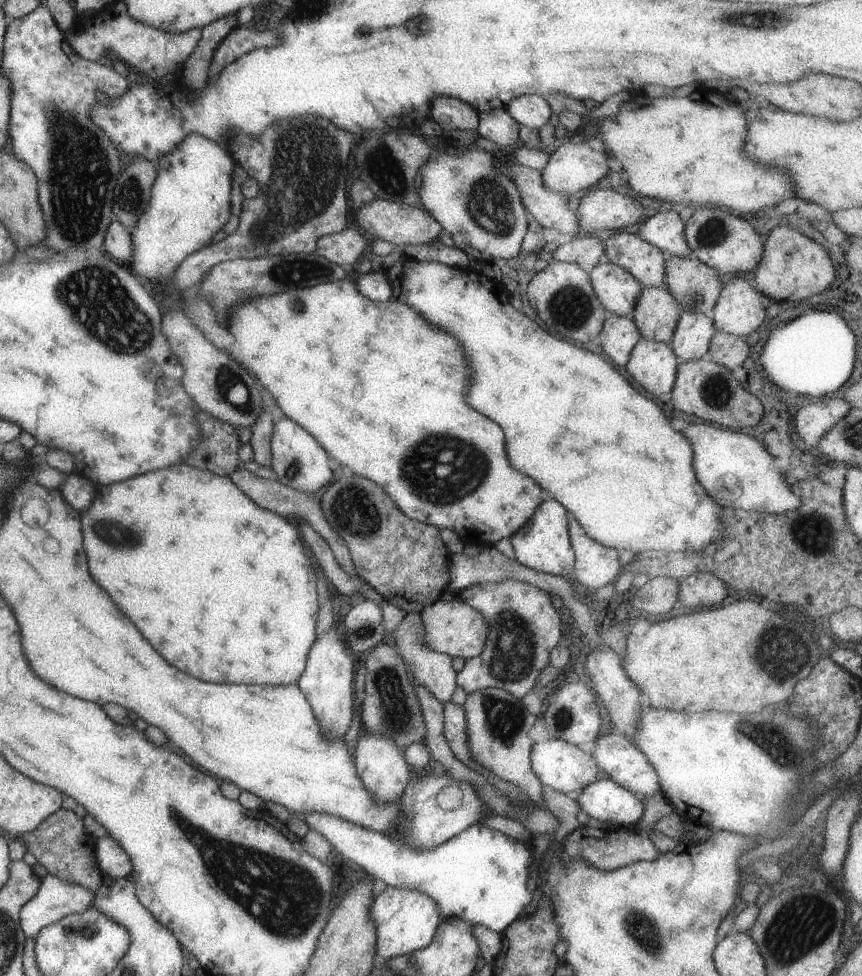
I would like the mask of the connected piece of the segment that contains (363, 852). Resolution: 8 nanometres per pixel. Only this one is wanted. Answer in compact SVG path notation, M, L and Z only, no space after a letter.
M311 812L302 817L309 829L323 836L335 851L347 860L351 860L354 867L363 869L368 877L373 880L379 878L388 886L415 890L429 896L439 906L439 916L442 920L455 916L471 925L482 925L491 931L502 933L514 919L518 918L522 908L532 899L533 891L530 892L526 886L531 872L529 866L533 864L532 849L523 842L513 840L497 830L491 830L482 821L471 824L469 828L437 844L435 848L417 850L409 844L391 840L389 836L361 828L359 824L351 824L335 816Z

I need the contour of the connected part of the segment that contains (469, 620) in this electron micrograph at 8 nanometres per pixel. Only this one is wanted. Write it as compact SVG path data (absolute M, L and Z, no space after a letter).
M440 598L420 613L422 636L427 649L449 656L472 659L483 649L485 643L485 622L479 612L469 608L457 598Z

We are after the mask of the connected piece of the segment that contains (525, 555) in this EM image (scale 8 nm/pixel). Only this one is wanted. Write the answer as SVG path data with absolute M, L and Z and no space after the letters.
M554 499L541 501L527 523L510 537L510 542L518 564L539 573L575 578L577 584L585 586L590 592L615 582L621 574L617 550L590 540L580 525Z

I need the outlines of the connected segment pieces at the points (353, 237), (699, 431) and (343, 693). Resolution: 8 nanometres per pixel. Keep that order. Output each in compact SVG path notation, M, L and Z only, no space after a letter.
M343 228L340 232L321 236L316 241L313 253L338 265L350 264L355 267L357 259L365 249L366 240L355 228Z
M692 422L680 434L691 444L696 482L717 506L771 514L783 514L799 506L799 497L790 491L790 479L784 481L772 467L774 458L759 441L743 433Z
M331 624L329 630L315 636L315 641L308 651L305 669L296 684L305 701L313 710L313 716L327 740L339 740L344 738L351 718L353 718L353 676L359 663L357 657L352 655L352 651L347 648L347 643L339 640L338 626Z

